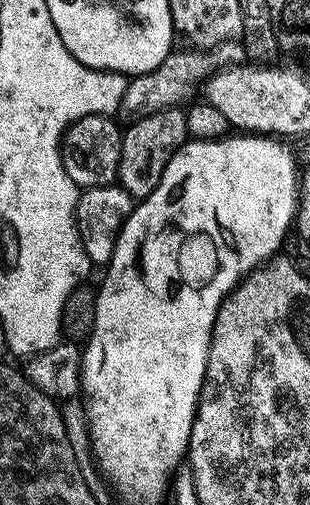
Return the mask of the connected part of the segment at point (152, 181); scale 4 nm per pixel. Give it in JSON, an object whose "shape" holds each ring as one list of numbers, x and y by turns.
{"shape":[[176,106,168,107,159,113,132,120,124,128,117,177,120,187,133,196,134,200,146,199,153,192,163,177,163,169,167,169,167,161,171,161,171,157,175,157,175,153,187,141,189,130,185,111,177,110]]}

